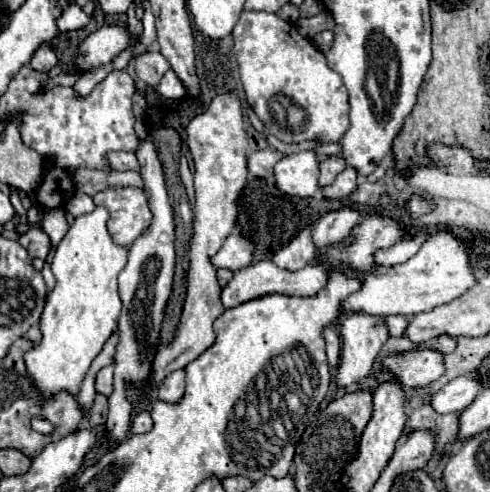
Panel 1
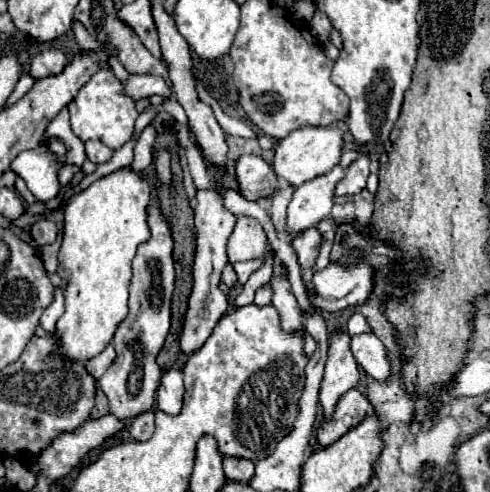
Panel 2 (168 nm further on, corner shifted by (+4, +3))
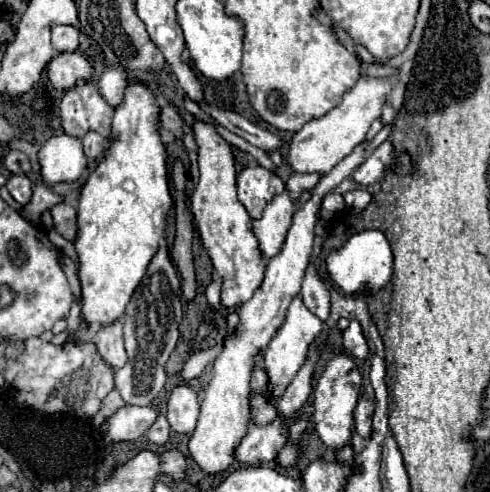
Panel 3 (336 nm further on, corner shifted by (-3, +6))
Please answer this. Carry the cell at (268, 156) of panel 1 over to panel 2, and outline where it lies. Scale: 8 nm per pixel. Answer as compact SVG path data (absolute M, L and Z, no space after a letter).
M242 155L236 163L236 183L240 195L248 201L272 197L276 191L276 173L258 155Z

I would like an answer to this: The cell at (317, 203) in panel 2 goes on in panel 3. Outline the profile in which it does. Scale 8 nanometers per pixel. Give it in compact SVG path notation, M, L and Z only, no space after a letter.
M367 142L357 146L329 174L321 176L317 186L311 190L311 196L293 214L293 224L287 232L287 240L285 240L281 252L275 254L267 262L267 270L265 270L265 278L263 278L261 286L255 290L253 298L249 302L241 304L241 308L239 308L241 322L235 328L235 332L229 334L229 338L225 340L223 352L213 362L213 376L211 376L207 388L203 390L199 422L197 422L197 428L189 442L189 452L191 452L193 460L207 474L221 474L235 462L235 448L241 442L241 438L245 436L247 426L249 426L251 360L253 360L255 352L259 352L261 348L265 348L271 342L277 328L285 320L289 302L301 290L303 274L305 274L305 268L309 264L309 256L313 250L313 238L315 238L313 228L315 228L315 222L319 220L319 210L321 210L323 198L331 190L335 190L345 178L349 178L353 174L353 170L365 160L365 156L367 156L365 146L367 146Z

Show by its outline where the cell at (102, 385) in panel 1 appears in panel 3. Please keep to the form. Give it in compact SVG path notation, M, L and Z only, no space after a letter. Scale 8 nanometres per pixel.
M115 322L111 326L101 326L93 338L99 356L107 366L119 370L127 362L125 346L123 346L123 324Z

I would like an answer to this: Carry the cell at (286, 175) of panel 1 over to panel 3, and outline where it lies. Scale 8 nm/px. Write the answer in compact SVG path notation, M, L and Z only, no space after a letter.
M359 78L357 84L343 96L341 104L321 118L307 122L289 142L285 156L293 172L301 174L329 174L345 156L353 152L365 140L365 134L373 120L381 116L381 108L391 94L395 78Z

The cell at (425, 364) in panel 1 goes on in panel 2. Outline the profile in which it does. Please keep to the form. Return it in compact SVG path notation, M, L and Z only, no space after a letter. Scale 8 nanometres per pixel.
M360 333L350 339L352 355L356 357L358 365L374 379L384 381L390 375L390 361L386 355L384 345L374 333Z

